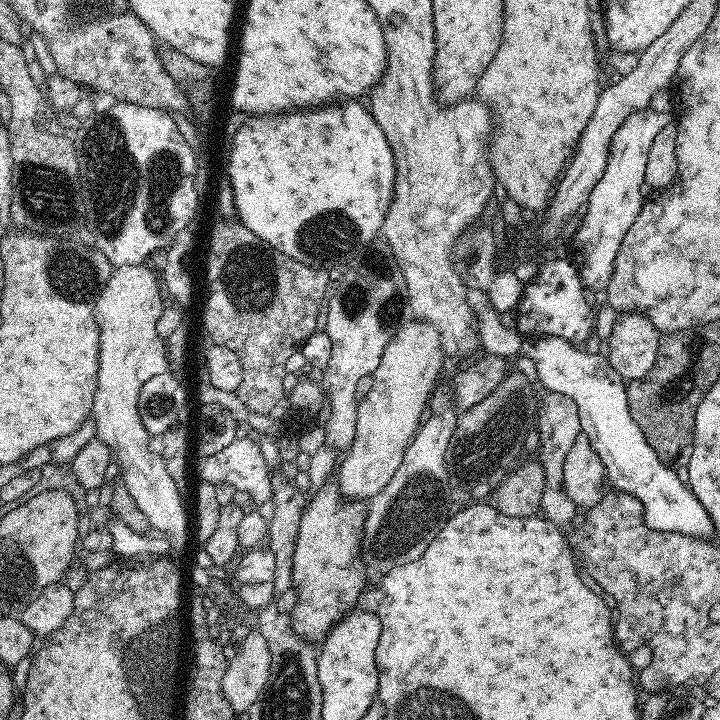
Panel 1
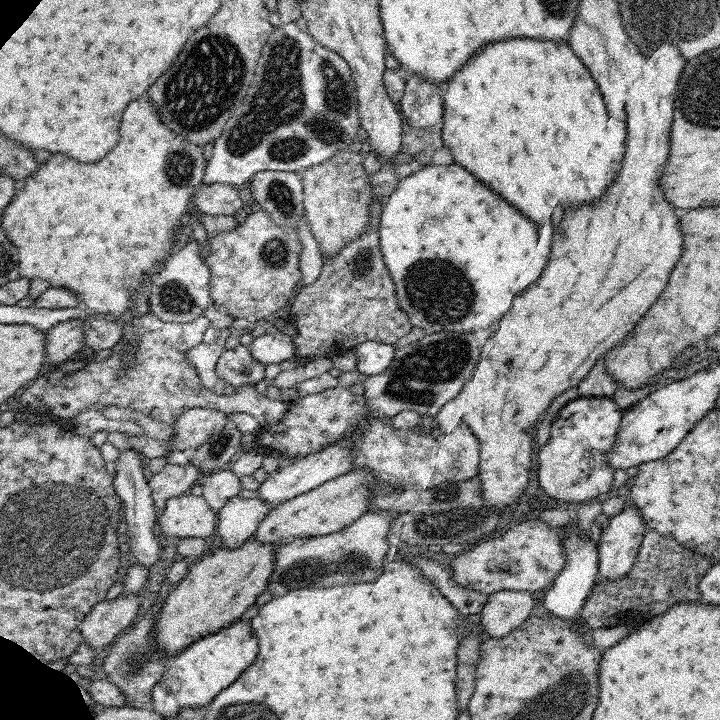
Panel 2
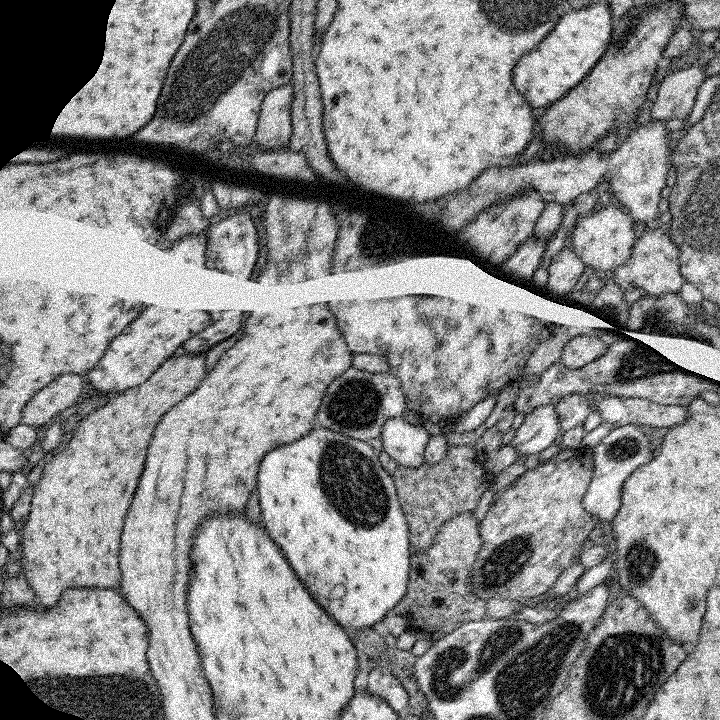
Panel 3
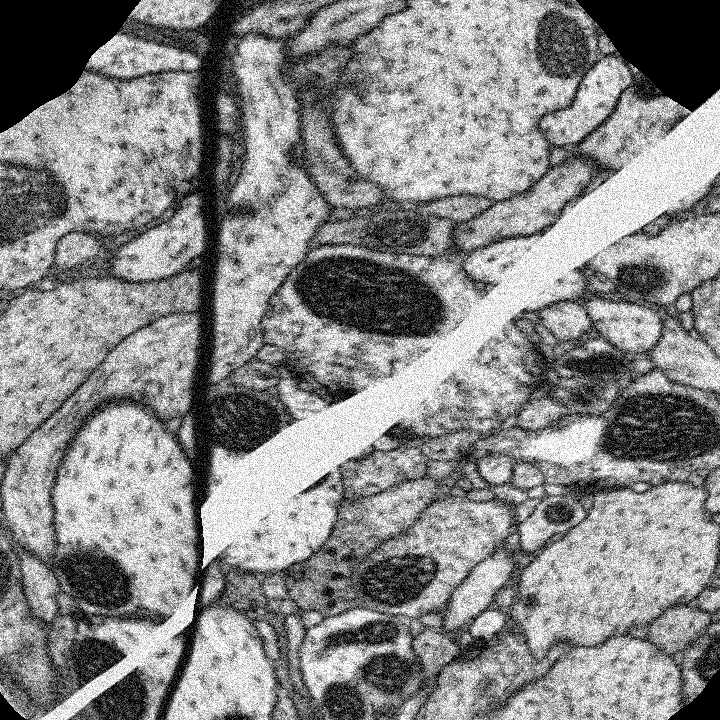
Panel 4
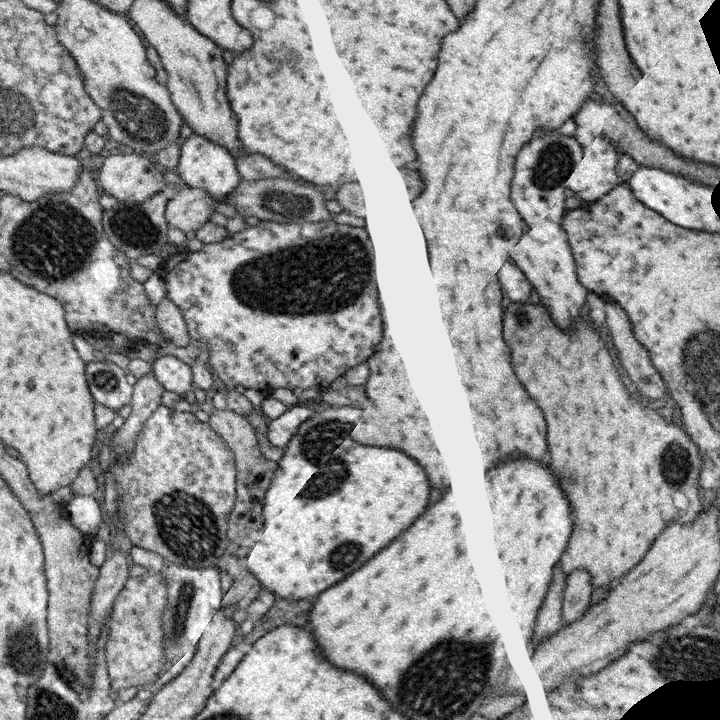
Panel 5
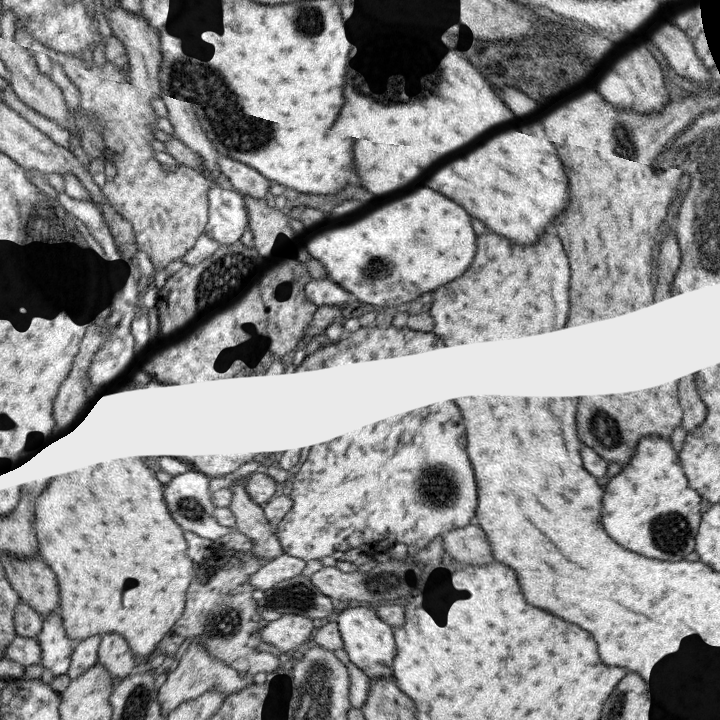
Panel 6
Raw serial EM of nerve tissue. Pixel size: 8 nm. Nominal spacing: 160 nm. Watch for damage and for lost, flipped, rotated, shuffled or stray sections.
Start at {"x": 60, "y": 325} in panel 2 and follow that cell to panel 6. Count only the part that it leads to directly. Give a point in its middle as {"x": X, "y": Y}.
{"x": 112, "y": 651}

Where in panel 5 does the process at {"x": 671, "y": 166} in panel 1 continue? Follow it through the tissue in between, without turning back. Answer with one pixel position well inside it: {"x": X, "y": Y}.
{"x": 637, "y": 366}

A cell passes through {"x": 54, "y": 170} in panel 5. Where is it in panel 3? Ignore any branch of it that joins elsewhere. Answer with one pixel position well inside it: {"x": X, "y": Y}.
{"x": 653, "y": 262}

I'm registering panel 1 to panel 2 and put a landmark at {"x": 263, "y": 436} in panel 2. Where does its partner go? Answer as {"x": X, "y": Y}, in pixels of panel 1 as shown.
{"x": 268, "y": 465}

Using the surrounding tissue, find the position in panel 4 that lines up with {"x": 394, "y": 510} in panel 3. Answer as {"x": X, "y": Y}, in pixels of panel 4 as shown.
{"x": 328, "y": 485}

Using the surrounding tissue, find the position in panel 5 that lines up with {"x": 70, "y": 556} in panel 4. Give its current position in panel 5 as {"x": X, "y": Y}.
{"x": 460, "y": 685}

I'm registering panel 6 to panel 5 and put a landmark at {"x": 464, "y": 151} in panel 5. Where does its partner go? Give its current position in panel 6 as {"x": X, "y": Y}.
{"x": 582, "y": 560}

